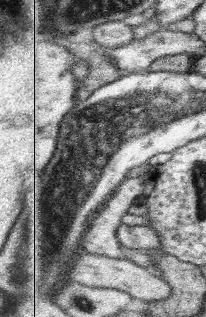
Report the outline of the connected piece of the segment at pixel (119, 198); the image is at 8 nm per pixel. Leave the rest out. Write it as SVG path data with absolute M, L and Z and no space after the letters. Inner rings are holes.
M128 178L114 191L110 201L104 205L104 211L96 213L92 227L84 233L81 245L88 253L120 257L124 247L116 239L116 231L122 223L122 217L128 213L130 205L141 202L144 185L141 178Z

